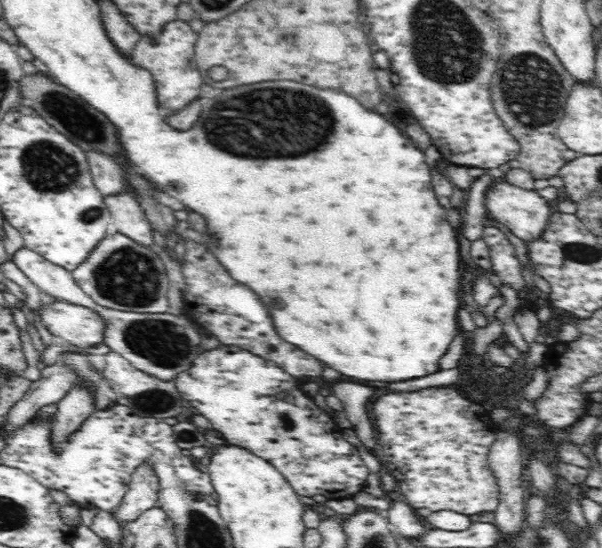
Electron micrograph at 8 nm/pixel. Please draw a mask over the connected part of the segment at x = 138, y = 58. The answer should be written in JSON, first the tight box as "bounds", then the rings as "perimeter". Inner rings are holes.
{"bounds":[131,18,204,130],"perimeter":[[[177,18],[165,24],[157,36],[140,37],[131,54],[134,65],[147,69],[153,75],[159,112],[166,117],[167,123],[177,130],[191,128],[202,117],[204,110],[200,96],[203,77],[192,60],[197,38],[198,33],[190,27],[190,23]]]}

